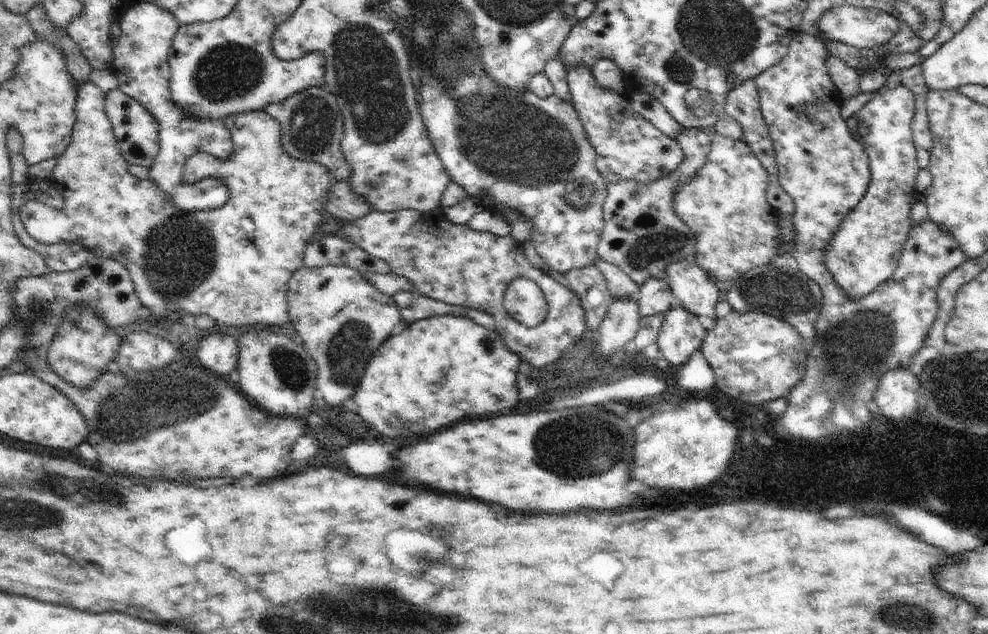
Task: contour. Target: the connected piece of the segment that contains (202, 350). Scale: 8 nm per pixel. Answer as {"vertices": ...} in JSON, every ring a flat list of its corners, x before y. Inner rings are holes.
{"vertices":[[208,333,200,338,202,342,198,342,198,364,201,367,224,378,238,370,238,343,235,334,220,336]]}

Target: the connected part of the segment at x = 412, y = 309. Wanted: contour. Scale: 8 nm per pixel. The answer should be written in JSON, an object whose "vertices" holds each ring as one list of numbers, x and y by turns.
{"vertices":[[400,290,400,292,392,294,392,298,394,298,394,302,399,306,402,324,399,328,392,331,391,336,396,336,396,334,401,332,401,328,404,328,406,325,410,326,416,320,446,314,450,316,466,316,470,320,474,320,476,324,480,324,480,326,484,326,487,329,491,329,492,324,494,324,494,316,490,316,490,314,486,314,482,310,468,308,468,306,446,304,446,302,422,296,416,291]]}

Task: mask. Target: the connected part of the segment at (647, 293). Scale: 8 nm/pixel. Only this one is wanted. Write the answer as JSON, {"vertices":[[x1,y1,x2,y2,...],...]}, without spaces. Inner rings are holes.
{"vertices":[[650,276,643,285,639,287,639,314,654,316,654,314,666,314,670,308,677,304,667,280]]}

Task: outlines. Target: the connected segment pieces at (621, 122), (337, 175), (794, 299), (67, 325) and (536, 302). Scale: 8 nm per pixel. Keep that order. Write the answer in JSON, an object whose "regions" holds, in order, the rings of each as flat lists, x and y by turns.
{"regions":[[[584,64,566,65,566,79,573,108,580,118,582,127,596,152,595,166,604,183,633,181,642,185,652,185,670,175,682,163,683,151,676,140,662,135,648,120,632,108,629,94,621,95,615,91,601,88,594,79,592,68]],[[313,87,290,96,282,103,269,105,263,112,280,124,281,146,291,158,329,169,336,181,348,180,351,176,351,167,341,150,345,136,343,117,332,94,320,87]],[[769,264,762,268,751,268,733,283,730,290,728,289,726,300,734,311,762,312,785,320,798,330,808,345,815,342,815,324,822,306,823,292,820,286,810,280,806,274,798,269]],[[74,302,63,312,62,324,58,326,52,344,45,351,51,370,68,385,80,389,94,385,95,381,109,372,108,365,118,354,122,339,115,329,104,324,98,312,88,304]],[[513,278,504,294,506,312,526,327,542,324,548,312,547,298,537,282,530,278]]]}

